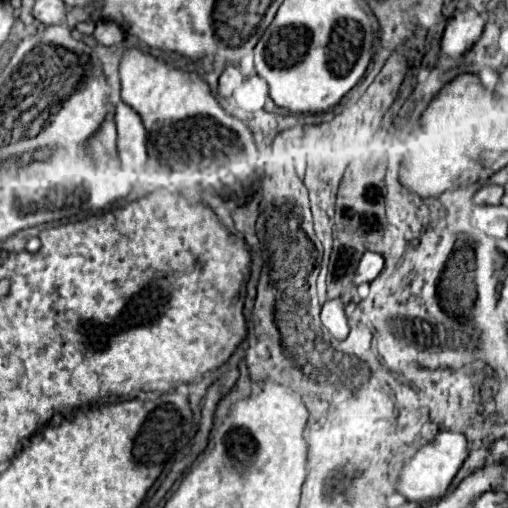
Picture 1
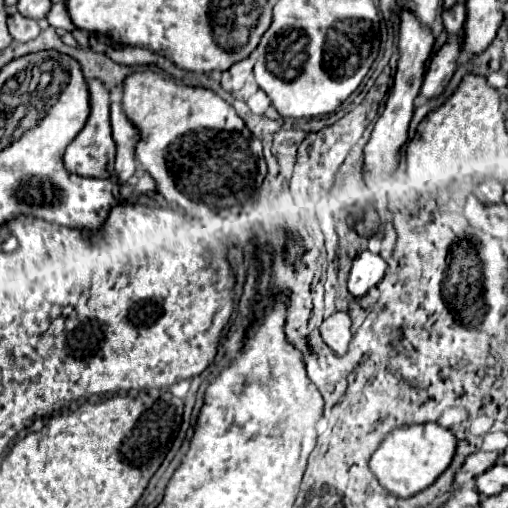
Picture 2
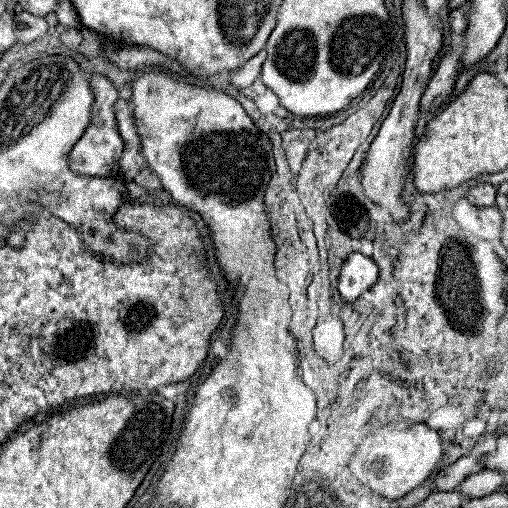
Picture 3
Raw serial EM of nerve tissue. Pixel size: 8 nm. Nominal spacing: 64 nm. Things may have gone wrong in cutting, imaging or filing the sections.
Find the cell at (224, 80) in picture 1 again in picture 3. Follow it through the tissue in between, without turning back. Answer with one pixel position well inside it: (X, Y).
(244, 78)

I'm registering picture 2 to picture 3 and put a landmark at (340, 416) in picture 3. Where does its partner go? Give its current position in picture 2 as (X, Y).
(348, 414)

